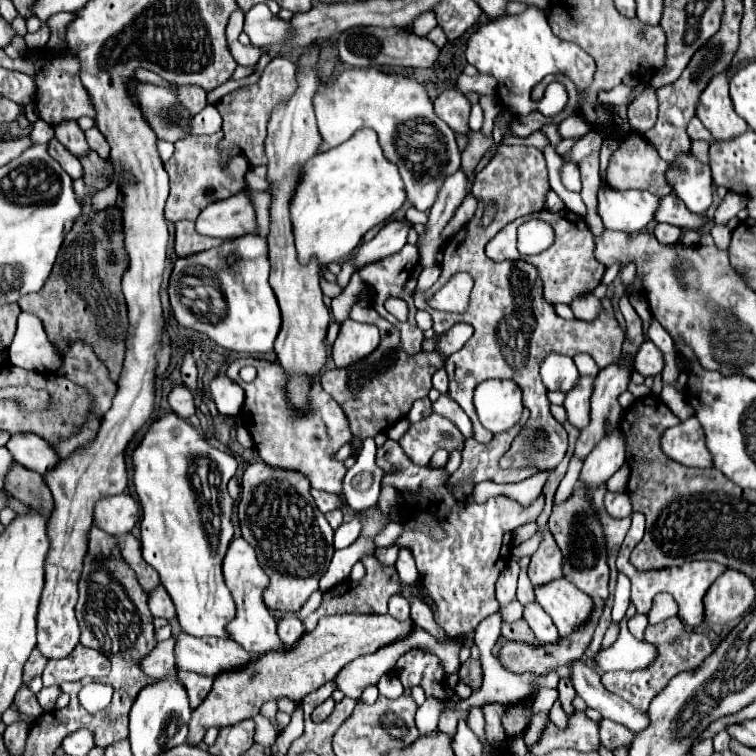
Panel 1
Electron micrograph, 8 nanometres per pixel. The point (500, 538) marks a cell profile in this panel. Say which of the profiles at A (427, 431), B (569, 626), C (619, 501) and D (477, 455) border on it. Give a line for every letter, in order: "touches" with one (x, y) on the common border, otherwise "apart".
A: touches (409, 457)
B: apart
C: apart
D: touches (460, 482)

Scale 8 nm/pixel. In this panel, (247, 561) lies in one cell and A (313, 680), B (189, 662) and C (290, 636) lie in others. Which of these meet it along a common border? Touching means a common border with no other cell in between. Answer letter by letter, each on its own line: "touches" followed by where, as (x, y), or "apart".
A: touches (273, 651)
B: touches (241, 646)
C: touches (279, 637)

